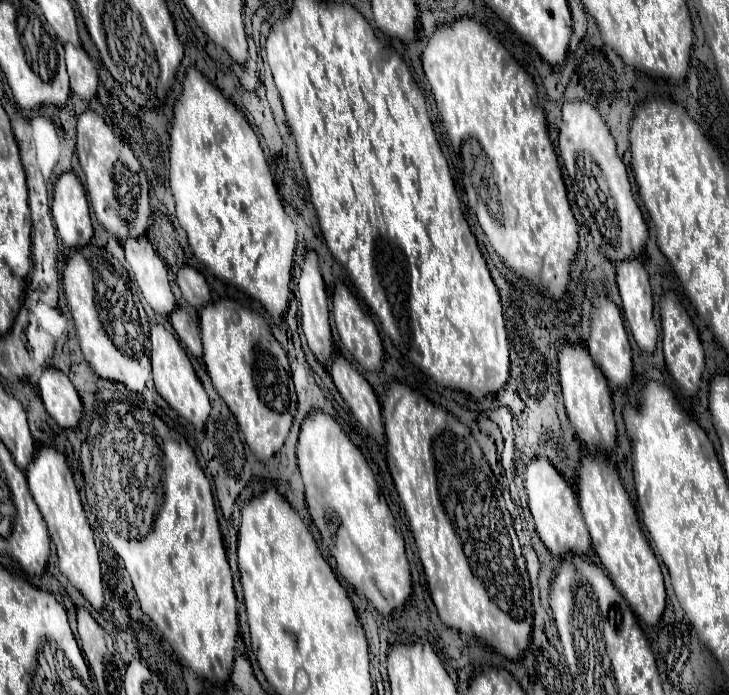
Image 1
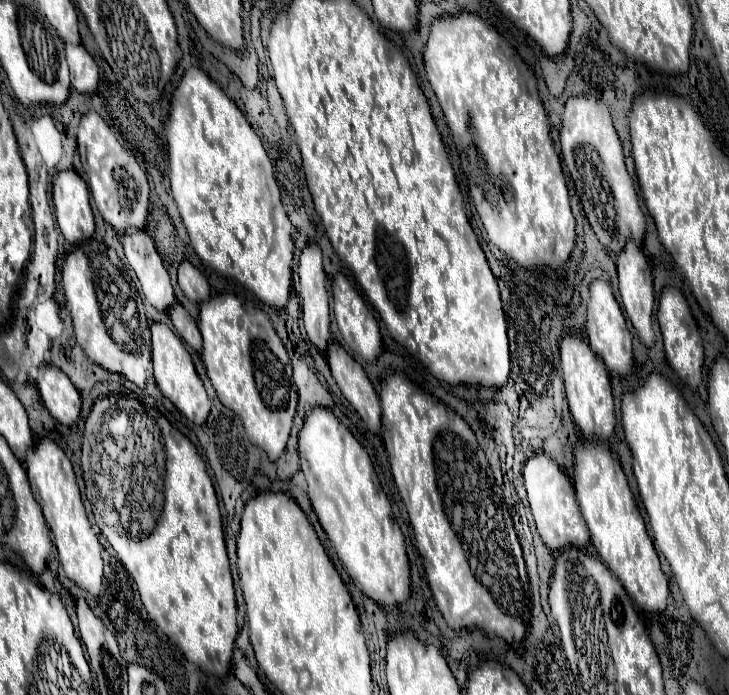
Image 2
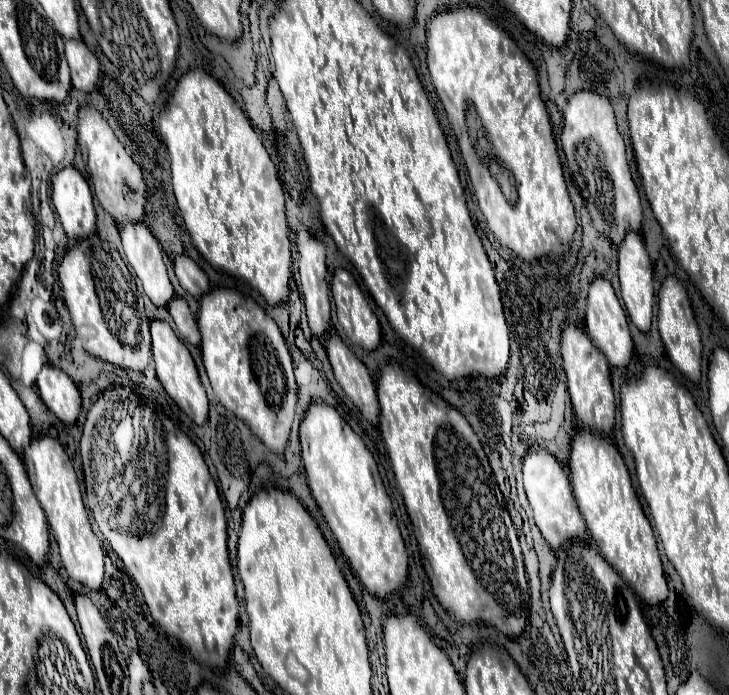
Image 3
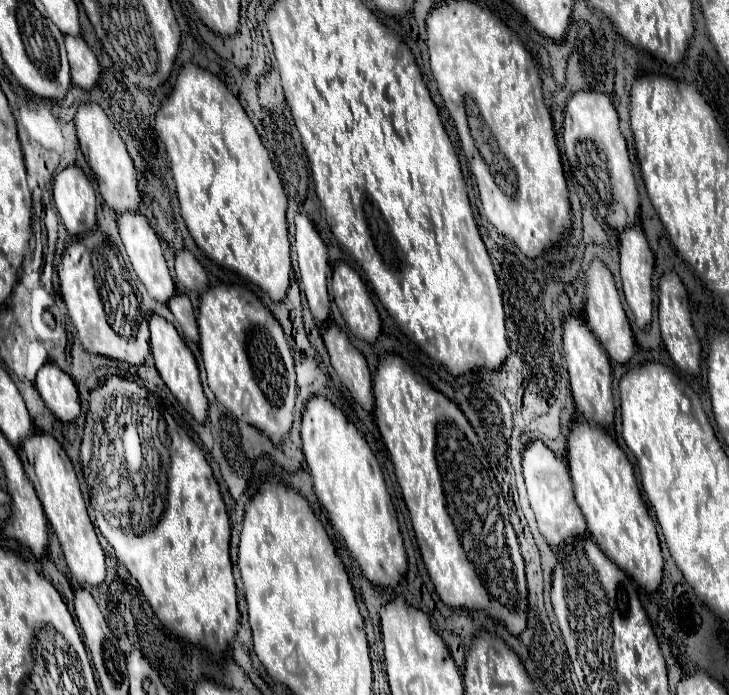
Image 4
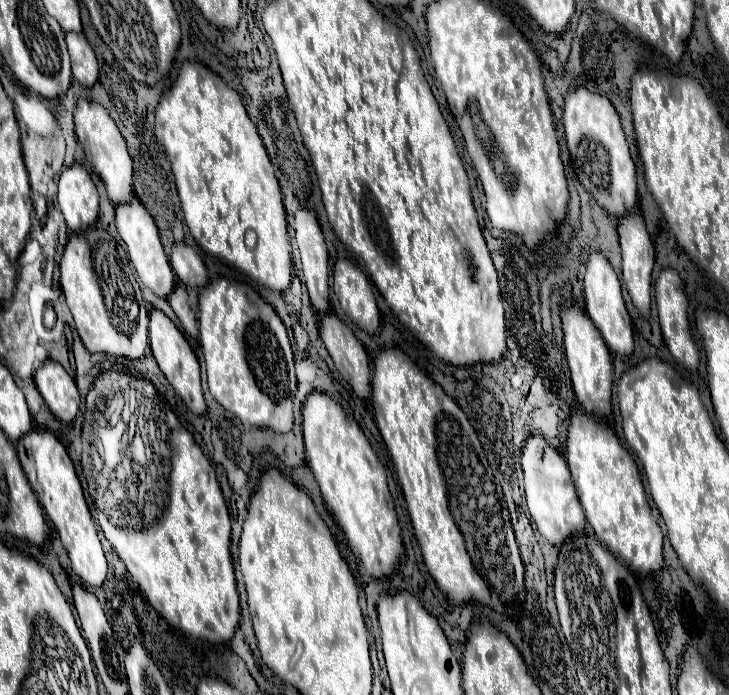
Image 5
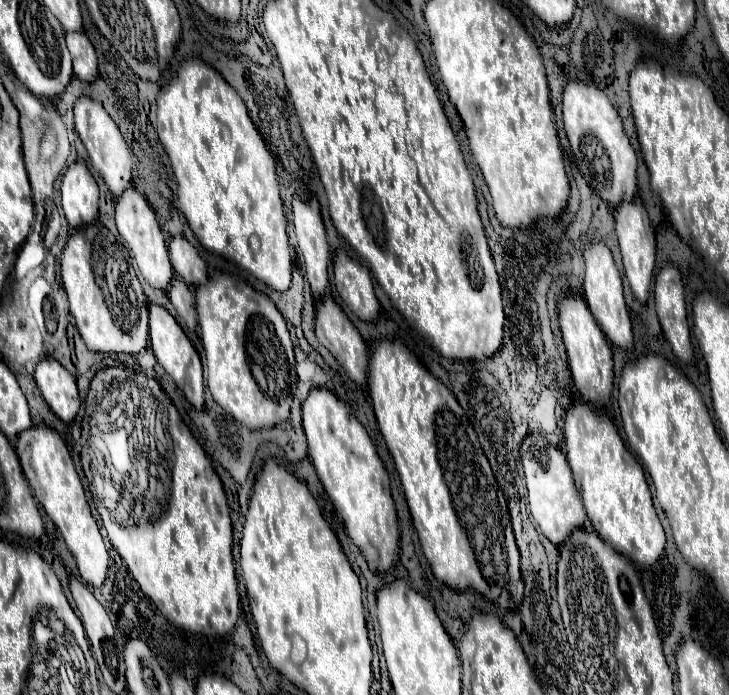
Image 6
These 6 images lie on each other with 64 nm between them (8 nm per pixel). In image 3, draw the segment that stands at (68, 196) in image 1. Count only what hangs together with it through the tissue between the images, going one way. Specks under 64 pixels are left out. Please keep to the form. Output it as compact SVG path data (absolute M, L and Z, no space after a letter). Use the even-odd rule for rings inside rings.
M68 166L52 178L52 204L68 238L82 240L94 232L94 202L84 176Z

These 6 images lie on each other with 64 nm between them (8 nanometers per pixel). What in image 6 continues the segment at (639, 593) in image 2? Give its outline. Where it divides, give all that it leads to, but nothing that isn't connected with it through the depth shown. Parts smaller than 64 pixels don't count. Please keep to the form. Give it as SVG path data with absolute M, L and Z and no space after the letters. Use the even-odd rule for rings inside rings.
M580 400L566 412L564 438L568 464L596 534L636 566L654 566L664 552L664 528L652 506L644 470L626 450L612 420Z

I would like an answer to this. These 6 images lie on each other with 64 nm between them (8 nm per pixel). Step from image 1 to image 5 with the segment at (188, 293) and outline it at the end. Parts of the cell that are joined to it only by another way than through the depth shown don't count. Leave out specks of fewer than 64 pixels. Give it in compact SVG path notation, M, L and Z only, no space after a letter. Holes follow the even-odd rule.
M176 244L172 248L170 264L172 264L176 276L180 278L180 282L186 288L202 288L202 286L206 286L206 280L208 280L206 266L200 260L200 256L194 252L194 248L190 248L186 244Z

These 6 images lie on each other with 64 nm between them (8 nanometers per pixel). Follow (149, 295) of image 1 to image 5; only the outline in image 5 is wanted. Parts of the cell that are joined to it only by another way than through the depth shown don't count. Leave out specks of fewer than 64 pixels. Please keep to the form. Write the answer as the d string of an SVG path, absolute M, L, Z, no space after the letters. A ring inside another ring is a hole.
M136 196L130 202L120 204L116 208L116 228L118 228L118 234L120 234L120 238L124 240L124 244L128 248L128 256L130 256L140 280L156 296L168 298L168 294L174 288L174 274L172 274L172 268L170 268L168 258L164 254L164 248L162 248L162 242L160 242L160 236L158 236L158 228L154 224L152 216L146 212L146 208L140 204L140 200Z

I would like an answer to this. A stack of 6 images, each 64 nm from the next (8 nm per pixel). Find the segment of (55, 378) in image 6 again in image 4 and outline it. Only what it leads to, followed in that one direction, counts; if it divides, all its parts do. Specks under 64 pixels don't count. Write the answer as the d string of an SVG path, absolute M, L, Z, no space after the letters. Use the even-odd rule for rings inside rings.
M46 362L34 380L44 404L62 422L74 422L80 414L80 396L74 380L54 362Z

